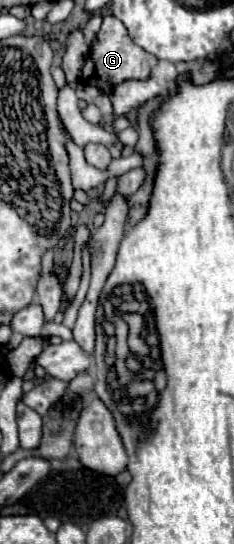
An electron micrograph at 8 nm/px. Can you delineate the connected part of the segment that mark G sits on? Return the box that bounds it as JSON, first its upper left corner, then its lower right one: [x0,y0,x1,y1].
[81,16,157,90]

